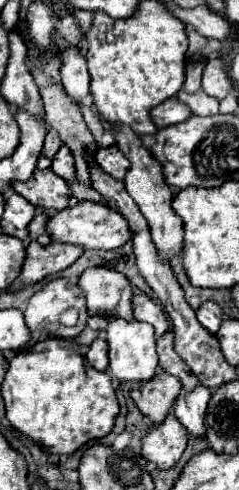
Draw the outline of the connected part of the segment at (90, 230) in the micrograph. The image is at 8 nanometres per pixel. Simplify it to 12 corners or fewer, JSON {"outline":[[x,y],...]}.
{"outline":[[80,201],[46,223],[54,241],[118,249],[132,239],[126,217]]}

